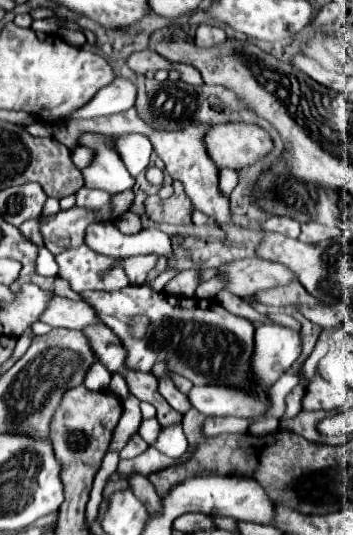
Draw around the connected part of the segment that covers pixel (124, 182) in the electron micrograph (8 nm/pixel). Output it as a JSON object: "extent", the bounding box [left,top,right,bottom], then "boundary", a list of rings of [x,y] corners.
{"extent":[79,133,135,193],"boundary":[[[81,133],[79,145],[93,149],[95,157],[81,171],[85,185],[89,189],[103,189],[107,193],[119,193],[131,189],[135,179],[127,173],[121,157],[113,149],[113,137],[119,135],[101,135],[101,133]]]}

